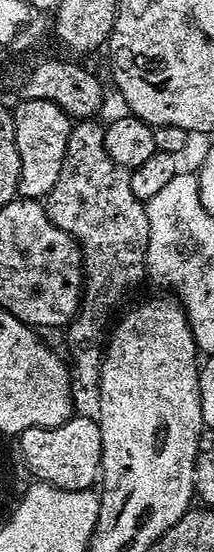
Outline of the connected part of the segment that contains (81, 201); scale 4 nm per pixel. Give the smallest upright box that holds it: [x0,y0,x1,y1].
[46,120,150,395]

